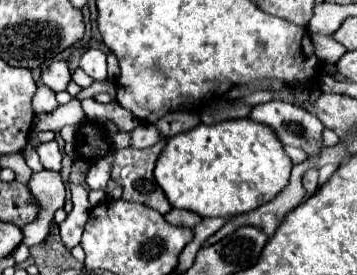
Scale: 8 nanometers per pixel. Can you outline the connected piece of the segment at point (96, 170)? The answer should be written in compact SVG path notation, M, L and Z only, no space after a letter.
M103 156L103 158L97 158L89 172L87 172L87 186L91 190L103 190L111 178L111 168L113 168L113 156Z

